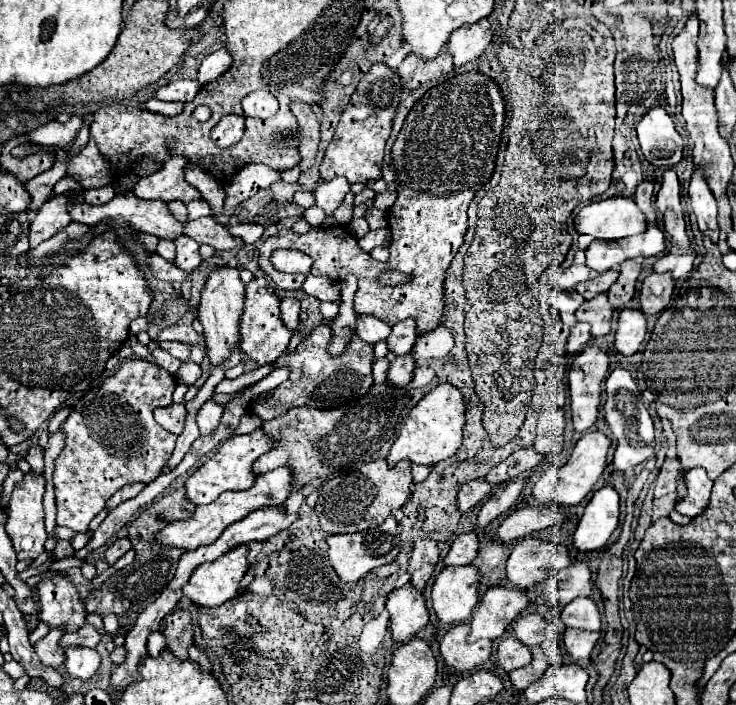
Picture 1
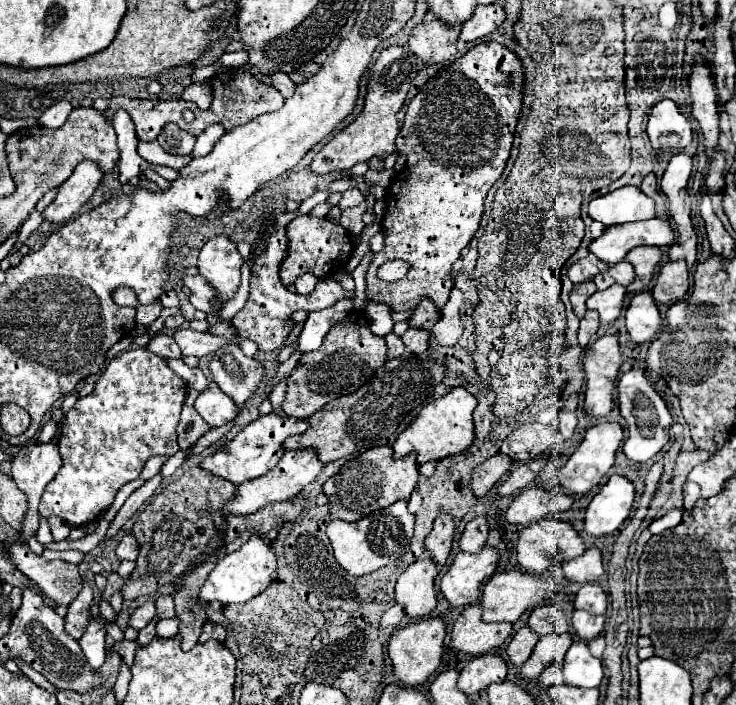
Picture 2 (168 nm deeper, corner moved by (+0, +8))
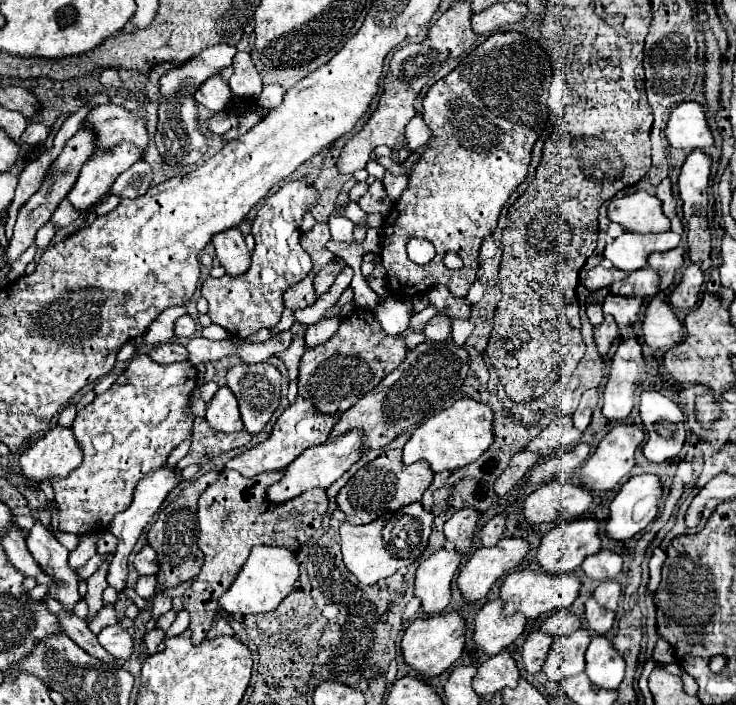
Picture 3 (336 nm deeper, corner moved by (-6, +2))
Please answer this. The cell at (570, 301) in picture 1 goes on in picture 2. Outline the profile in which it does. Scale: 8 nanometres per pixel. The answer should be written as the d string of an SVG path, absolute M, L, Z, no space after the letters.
M594 282L576 284L576 286L572 288L572 292L570 292L570 304L572 304L574 314L576 314L578 318L584 316L584 312L586 312L586 300L588 300L588 296L592 296L594 292L596 292Z

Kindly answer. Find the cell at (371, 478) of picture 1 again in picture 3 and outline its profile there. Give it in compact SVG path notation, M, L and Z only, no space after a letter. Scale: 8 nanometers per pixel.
M388 450L380 454L376 460L372 460L370 464L362 466L340 490L336 502L338 508L346 514L346 520L350 524L368 524L386 512L394 512L412 502L420 502L424 490L432 484L432 480L434 480L434 472L430 470L428 462L420 460L416 464L404 466L402 450Z

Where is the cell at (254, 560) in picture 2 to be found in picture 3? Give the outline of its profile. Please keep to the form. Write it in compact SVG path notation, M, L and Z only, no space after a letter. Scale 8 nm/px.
M254 546L250 550L250 556L234 580L234 584L220 596L220 606L228 614L260 614L260 612L272 612L278 608L278 604L296 588L298 580L298 562L294 552L286 548L274 548L274 546Z

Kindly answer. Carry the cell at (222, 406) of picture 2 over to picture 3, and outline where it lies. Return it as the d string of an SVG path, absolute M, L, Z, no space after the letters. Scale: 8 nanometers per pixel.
M228 386L219 388L208 402L206 420L212 428L222 432L240 432L244 428L240 420L239 404Z

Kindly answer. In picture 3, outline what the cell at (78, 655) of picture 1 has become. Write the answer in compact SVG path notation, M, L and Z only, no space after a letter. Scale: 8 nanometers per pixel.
M120 624L106 626L98 634L98 642L104 646L104 650L108 650L118 660L128 660L134 652L134 640L132 640L130 632L126 628L122 628Z

